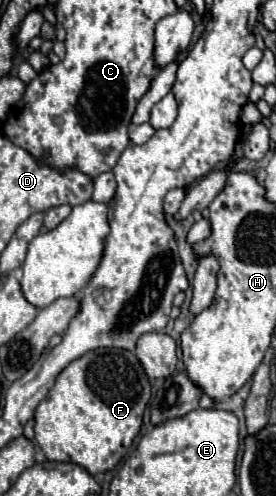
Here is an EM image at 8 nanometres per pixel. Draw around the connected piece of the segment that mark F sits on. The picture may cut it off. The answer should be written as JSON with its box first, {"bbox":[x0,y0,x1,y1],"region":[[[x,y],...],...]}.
{"bbox":[36,349,150,475],"region":[[[94,349],[72,361],[56,379],[48,397],[36,409],[36,443],[50,461],[70,461],[84,467],[90,475],[114,469],[126,455],[134,437],[140,433],[144,409],[150,401],[150,381],[138,357],[124,349]]]}

